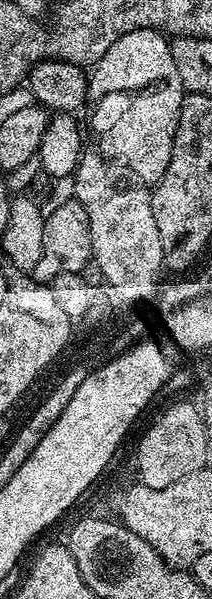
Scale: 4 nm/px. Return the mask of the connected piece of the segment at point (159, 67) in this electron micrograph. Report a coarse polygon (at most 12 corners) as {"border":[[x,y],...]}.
{"border":[[118,38],[91,67],[87,97],[182,88],[170,43]]}

